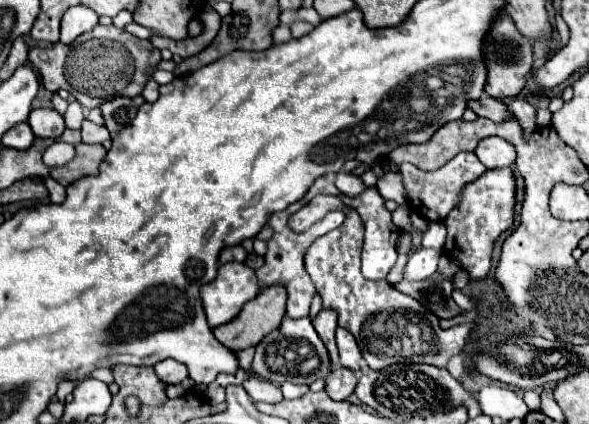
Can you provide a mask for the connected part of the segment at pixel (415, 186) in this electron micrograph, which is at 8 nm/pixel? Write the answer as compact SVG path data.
M459 153L455 155L447 165L435 171L421 171L413 167L411 163L401 165L401 175L403 175L403 185L409 197L409 205L413 205L413 211L423 215L427 221L443 221L449 211L457 205L459 201L459 191L465 183L477 179L485 171L483 163L477 159L475 153Z

